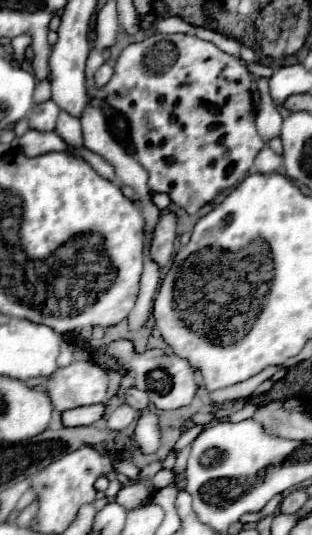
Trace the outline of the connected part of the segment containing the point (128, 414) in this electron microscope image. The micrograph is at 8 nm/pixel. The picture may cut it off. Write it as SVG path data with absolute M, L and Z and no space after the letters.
M122 404L110 414L110 418L104 424L112 432L122 432L134 422L134 416L136 416L136 410L132 406L128 406L128 404Z

